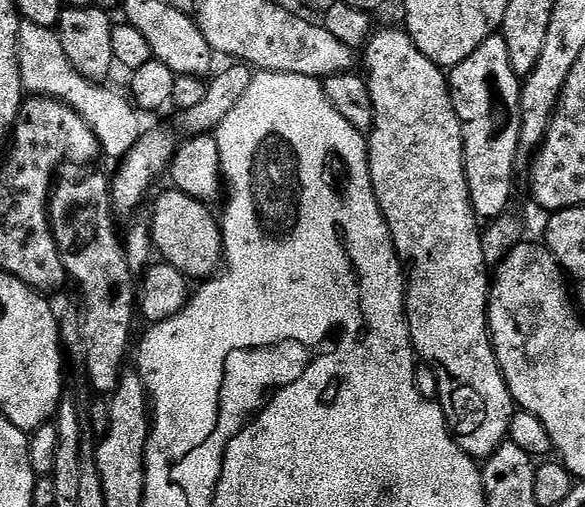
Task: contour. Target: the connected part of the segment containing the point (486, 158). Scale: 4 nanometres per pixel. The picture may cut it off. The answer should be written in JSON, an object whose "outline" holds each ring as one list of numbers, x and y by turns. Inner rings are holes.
{"outline":[[503,35,485,38,465,62,450,69,449,83,453,106,463,127,463,161,471,208,480,221,490,222,512,207,511,179,515,176,515,159,521,156,521,77,513,74]]}

